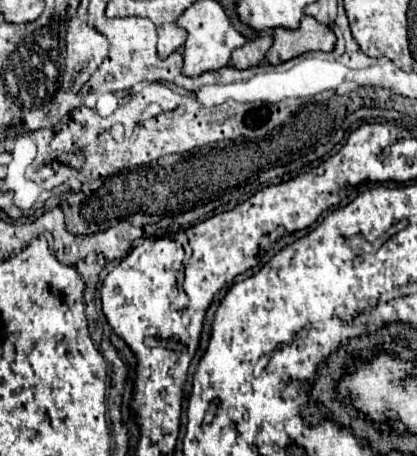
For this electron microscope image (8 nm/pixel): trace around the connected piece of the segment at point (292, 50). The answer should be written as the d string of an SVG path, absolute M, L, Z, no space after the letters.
M311 16L301 18L301 26L297 30L275 28L273 30L273 46L265 54L269 64L281 64L295 56L301 56L311 50L333 50L335 46L335 32L317 22Z

